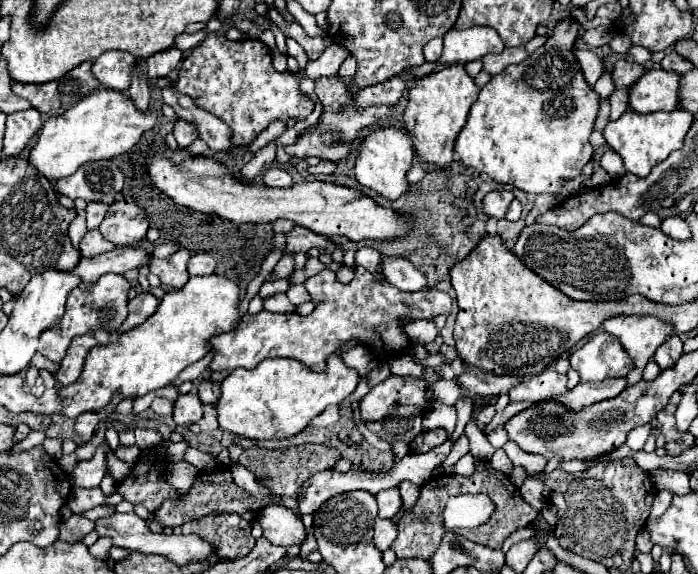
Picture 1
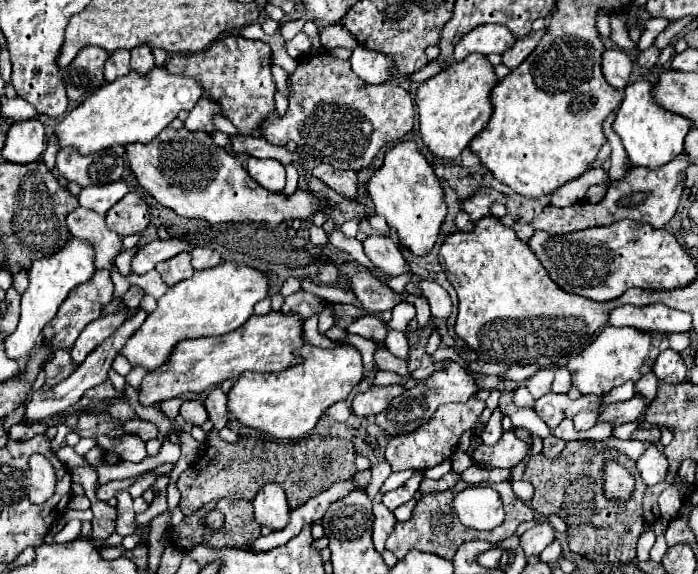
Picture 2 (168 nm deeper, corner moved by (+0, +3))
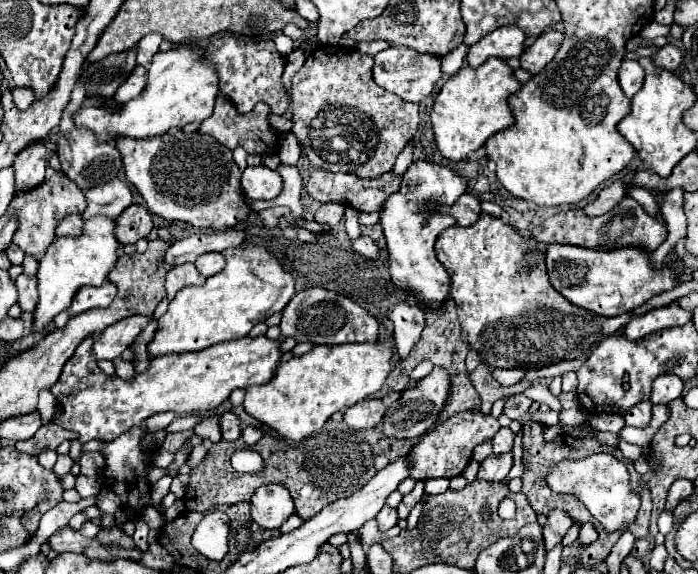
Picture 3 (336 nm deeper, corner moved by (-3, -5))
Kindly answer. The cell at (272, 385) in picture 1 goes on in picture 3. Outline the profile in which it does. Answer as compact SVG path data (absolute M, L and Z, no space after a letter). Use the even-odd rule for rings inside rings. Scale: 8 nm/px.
M391 342L315 346L303 356L279 364L271 382L263 386L249 386L243 406L247 414L259 422L271 426L281 436L299 442L321 432L331 414L345 412L349 406L367 400L381 390L387 374L391 372L391 358Z

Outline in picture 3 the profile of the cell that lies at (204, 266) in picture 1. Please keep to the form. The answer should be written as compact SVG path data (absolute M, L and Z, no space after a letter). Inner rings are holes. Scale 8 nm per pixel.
M209 252L209 254L199 256L199 258L195 260L195 266L197 266L197 270L199 270L205 278L209 278L209 276L213 276L213 274L217 274L217 272L221 272L221 270L225 268L225 258L223 258L223 254L219 254L219 252Z

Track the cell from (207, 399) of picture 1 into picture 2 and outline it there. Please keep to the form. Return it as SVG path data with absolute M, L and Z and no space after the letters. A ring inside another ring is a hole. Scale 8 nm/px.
M222 388L210 390L208 398L204 400L204 406L208 410L210 420L214 422L214 428L216 430L224 428L226 422L228 422L228 410L226 410L226 394L222 392Z

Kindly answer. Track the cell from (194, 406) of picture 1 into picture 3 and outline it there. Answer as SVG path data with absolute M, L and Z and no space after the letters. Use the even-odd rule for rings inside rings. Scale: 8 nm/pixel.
M209 416L209 418L205 418L201 424L197 424L197 426L195 426L195 434L197 434L197 436L201 436L203 440L219 442L219 440L221 440L219 418L217 418L217 416Z

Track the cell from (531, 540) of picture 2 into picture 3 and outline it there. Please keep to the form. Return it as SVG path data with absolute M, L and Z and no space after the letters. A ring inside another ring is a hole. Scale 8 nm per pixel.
M551 510L551 514L547 516L547 524L543 526L543 538L545 538L547 550L559 544L571 526L573 526L573 520L569 518L567 512Z

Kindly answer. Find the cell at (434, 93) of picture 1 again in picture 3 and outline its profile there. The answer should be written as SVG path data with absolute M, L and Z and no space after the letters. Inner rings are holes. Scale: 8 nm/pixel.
M489 58L479 68L463 66L453 78L443 84L431 110L435 142L441 154L449 160L459 162L471 152L479 150L493 134L511 128L515 124L515 118L507 100L519 88L521 82L515 78L513 68L501 58Z

